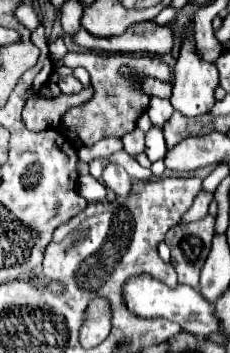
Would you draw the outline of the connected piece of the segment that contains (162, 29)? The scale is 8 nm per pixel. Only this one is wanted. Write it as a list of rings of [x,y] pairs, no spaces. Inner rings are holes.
[[[143,21],[131,25],[123,35],[117,37],[93,37],[85,29],[73,35],[73,41],[89,51],[107,53],[149,53],[165,55],[173,49],[175,37],[169,25],[157,25],[155,21]]]

